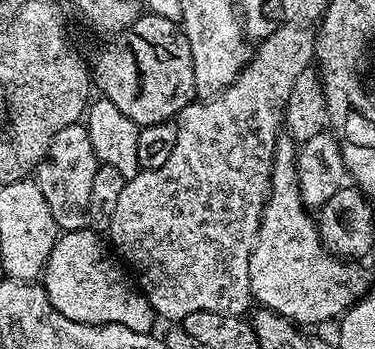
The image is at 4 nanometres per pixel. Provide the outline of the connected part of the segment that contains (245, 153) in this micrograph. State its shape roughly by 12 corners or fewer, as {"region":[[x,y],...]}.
{"region":[[273,27],[189,102],[106,234],[161,319],[243,315],[276,101],[315,29]]}

